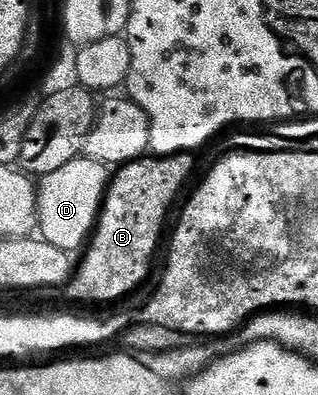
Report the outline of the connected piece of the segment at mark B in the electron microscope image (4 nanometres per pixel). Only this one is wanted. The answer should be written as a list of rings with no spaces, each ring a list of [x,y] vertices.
[[[170,153],[167,157],[144,155],[138,161],[129,161],[114,170],[103,195],[99,220],[95,222],[94,230],[82,254],[83,262],[74,266],[71,279],[65,286],[69,300],[119,301],[122,297],[129,296],[146,279],[147,272],[151,269],[151,260],[155,257],[155,248],[159,245],[159,236],[163,233],[163,224],[167,221],[167,212],[195,169],[193,158],[191,153]]]

